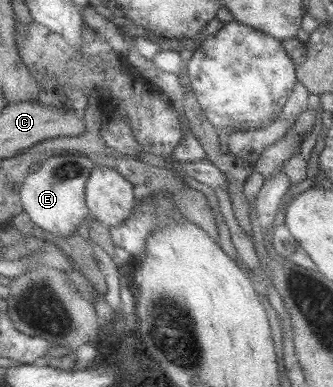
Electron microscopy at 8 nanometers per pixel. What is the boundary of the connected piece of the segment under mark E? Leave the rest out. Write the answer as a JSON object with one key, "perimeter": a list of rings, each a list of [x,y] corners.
{"perimeter":[[[62,152],[54,157],[48,158],[38,170],[26,176],[19,190],[19,197],[22,210],[28,214],[34,226],[58,238],[69,238],[75,234],[79,224],[90,216],[85,205],[84,187],[92,169],[95,169],[95,167],[94,162],[90,161],[82,153]]]}

